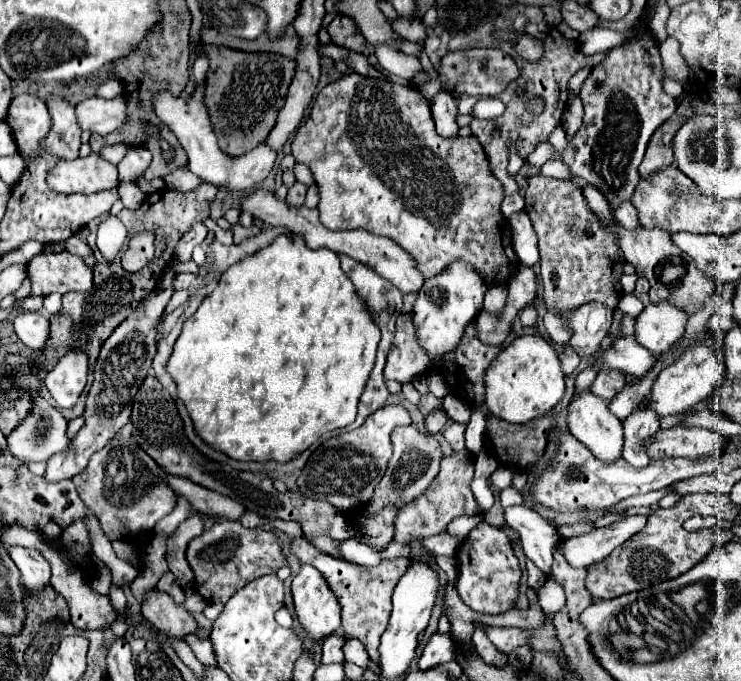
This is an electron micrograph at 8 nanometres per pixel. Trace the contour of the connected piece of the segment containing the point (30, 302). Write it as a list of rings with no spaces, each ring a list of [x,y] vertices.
[[[34,295],[14,303],[16,313],[20,313],[20,311],[38,311],[40,307],[42,307],[42,297],[34,297]]]

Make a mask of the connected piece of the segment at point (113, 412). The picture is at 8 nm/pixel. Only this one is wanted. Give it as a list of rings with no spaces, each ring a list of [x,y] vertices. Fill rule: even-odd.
[[[168,287],[168,289],[160,291],[158,295],[148,297],[104,341],[100,357],[98,357],[96,367],[94,367],[94,383],[92,383],[92,389],[90,389],[88,399],[86,399],[86,411],[84,411],[86,423],[78,431],[78,435],[72,439],[72,445],[66,453],[52,455],[52,459],[48,459],[48,467],[46,467],[46,473],[44,473],[44,479],[48,479],[48,483],[58,483],[62,479],[72,479],[74,475],[84,471],[90,457],[96,451],[100,451],[118,433],[118,429],[122,425],[128,423],[130,409],[132,409],[132,399],[134,399],[140,383],[144,381],[146,371],[150,369],[152,357],[156,353],[156,339],[158,339],[156,323],[162,315],[164,307],[168,305],[172,293],[174,293],[174,287]]]

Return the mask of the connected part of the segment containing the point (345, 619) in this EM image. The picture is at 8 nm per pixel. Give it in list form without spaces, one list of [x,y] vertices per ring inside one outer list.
[[[296,537],[290,541],[290,551],[300,563],[308,563],[316,567],[328,581],[330,589],[334,591],[336,599],[342,605],[342,627],[348,633],[348,637],[358,637],[370,655],[374,663],[378,663],[378,645],[380,645],[380,635],[384,633],[388,625],[388,615],[392,611],[392,591],[404,571],[408,571],[408,557],[396,557],[396,559],[382,559],[380,565],[376,567],[362,567],[354,565],[346,559],[340,557],[330,557],[324,555],[322,551],[316,551],[312,543],[304,537]]]

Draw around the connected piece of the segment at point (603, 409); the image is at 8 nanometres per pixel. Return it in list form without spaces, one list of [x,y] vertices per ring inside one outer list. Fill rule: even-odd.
[[[590,391],[582,393],[578,399],[574,399],[568,405],[568,429],[570,433],[582,441],[592,455],[596,455],[600,461],[608,463],[608,461],[618,461],[622,457],[622,447],[624,447],[624,435],[622,435],[622,421],[618,417],[614,417],[608,411],[608,401],[594,397]]]

